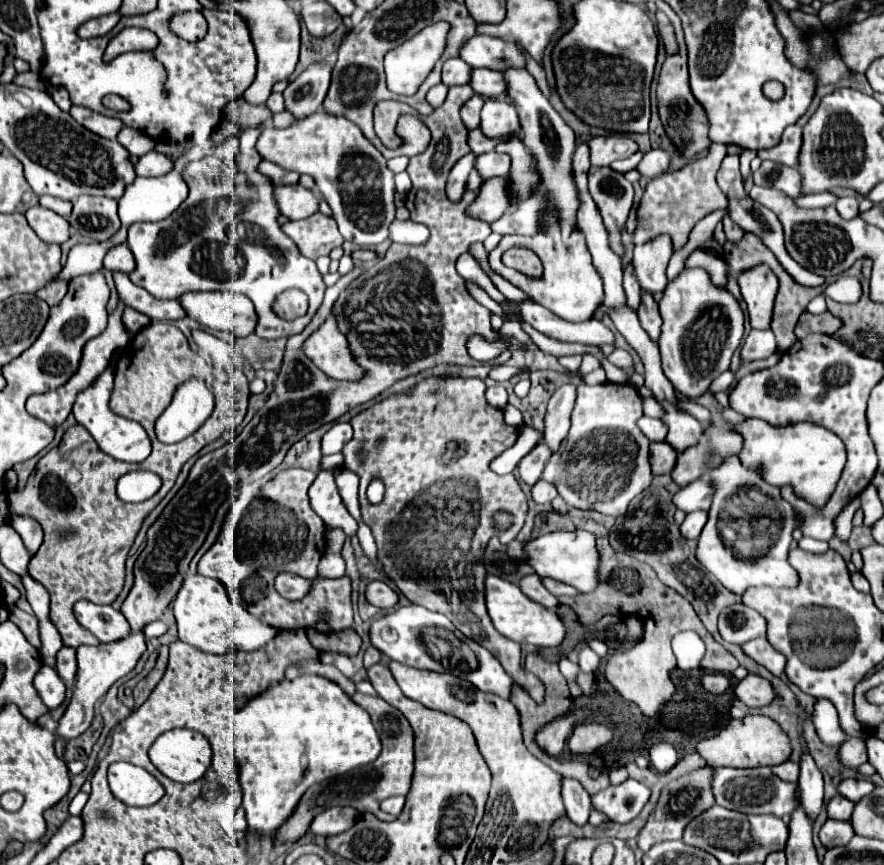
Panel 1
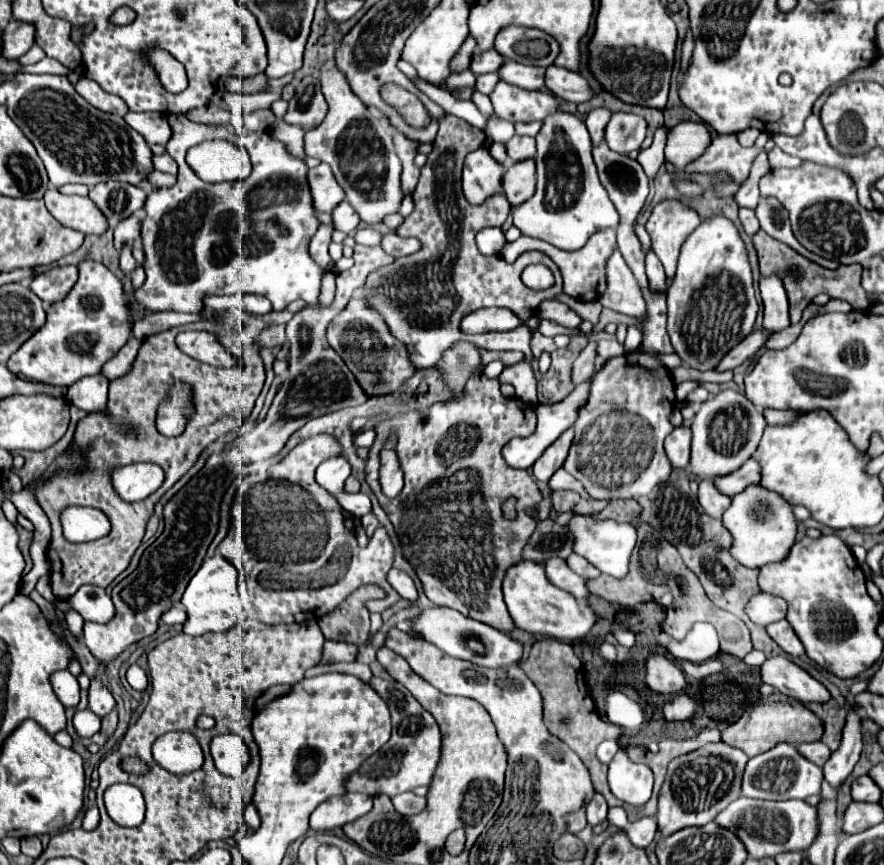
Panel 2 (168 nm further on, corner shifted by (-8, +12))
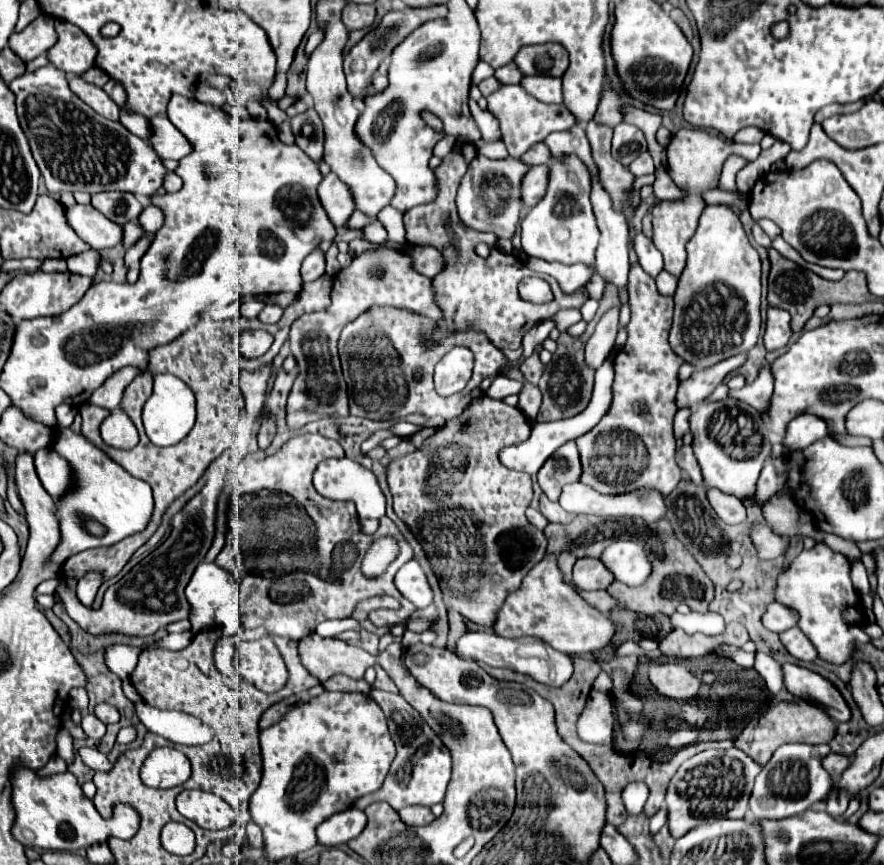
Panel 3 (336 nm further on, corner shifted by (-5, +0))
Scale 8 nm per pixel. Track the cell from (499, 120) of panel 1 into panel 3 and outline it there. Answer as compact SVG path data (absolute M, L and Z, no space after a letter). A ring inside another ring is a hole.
M502 85L496 93L492 93L488 97L488 111L500 121L502 141L508 147L510 157L520 157L528 151L528 147L542 141L552 131L566 131L576 125L574 115L570 115L570 111L564 105L542 103L526 95L526 91L522 91L520 85Z

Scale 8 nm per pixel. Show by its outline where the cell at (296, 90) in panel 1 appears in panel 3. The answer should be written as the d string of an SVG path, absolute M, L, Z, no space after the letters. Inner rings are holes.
M308 109L306 113L298 113L296 117L290 119L290 127L296 137L296 145L314 161L320 161L324 131L322 131L322 121L318 119L318 113L314 109Z

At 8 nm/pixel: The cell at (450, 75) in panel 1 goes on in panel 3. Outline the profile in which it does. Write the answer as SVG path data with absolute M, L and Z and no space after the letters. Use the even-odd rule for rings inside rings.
M508 63L506 67L500 67L500 69L496 69L494 77L496 77L496 79L502 83L502 85L508 85L508 83L520 83L520 79L522 79L522 73L518 71L518 67L516 67L514 63Z

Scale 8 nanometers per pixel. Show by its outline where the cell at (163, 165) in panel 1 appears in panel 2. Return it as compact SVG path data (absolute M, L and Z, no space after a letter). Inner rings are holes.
M159 155L159 157L153 157L153 165L155 165L157 171L177 175L177 163L173 161L171 155Z

